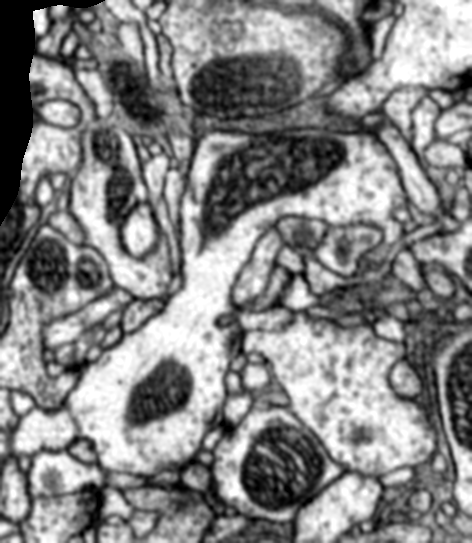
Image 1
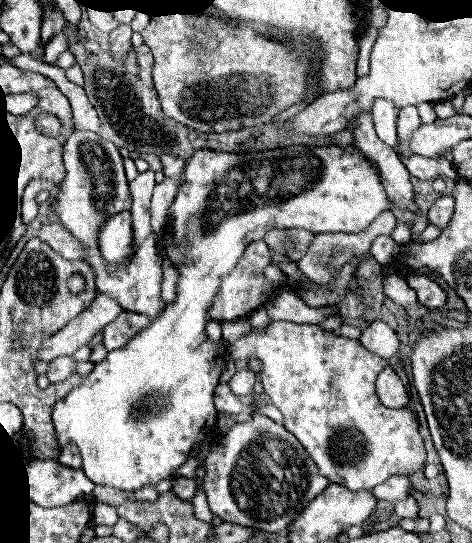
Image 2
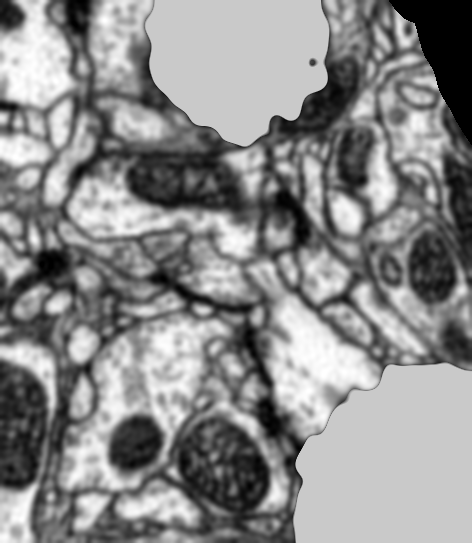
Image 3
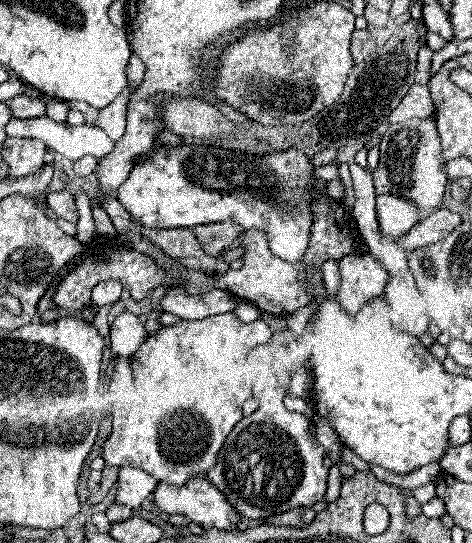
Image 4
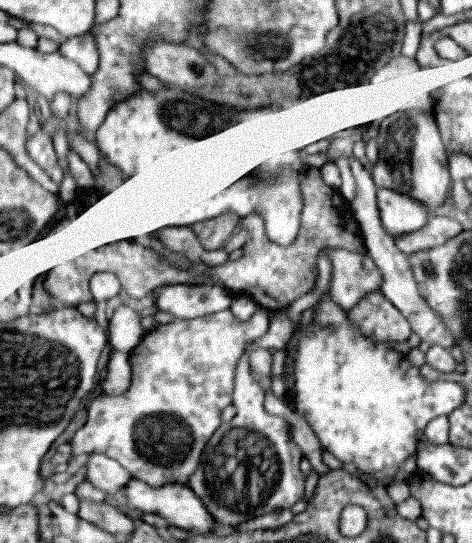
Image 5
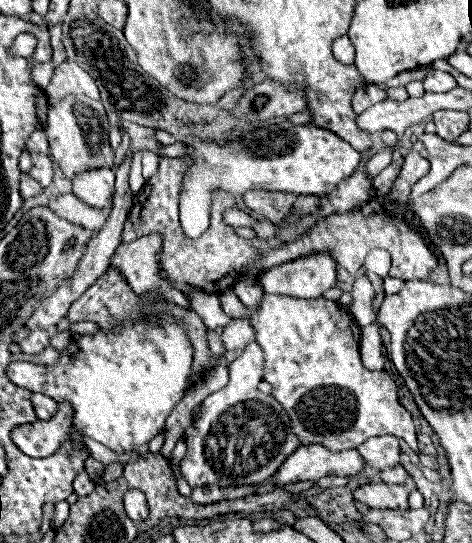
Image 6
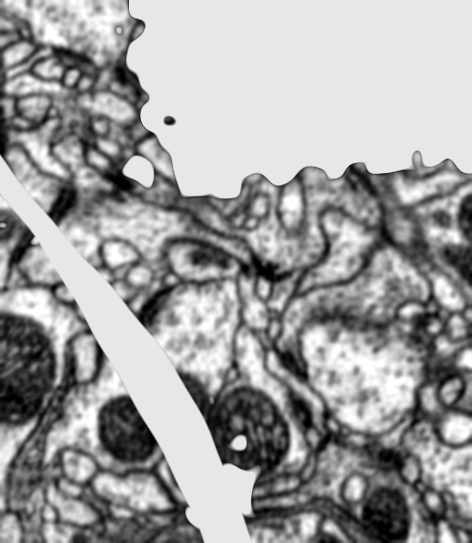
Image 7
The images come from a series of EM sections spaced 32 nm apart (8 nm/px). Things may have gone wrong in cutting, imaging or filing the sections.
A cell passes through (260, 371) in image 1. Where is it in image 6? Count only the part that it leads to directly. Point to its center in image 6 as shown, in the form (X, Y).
(235, 338)

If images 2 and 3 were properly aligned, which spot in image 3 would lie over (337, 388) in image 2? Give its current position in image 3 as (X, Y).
(134, 382)

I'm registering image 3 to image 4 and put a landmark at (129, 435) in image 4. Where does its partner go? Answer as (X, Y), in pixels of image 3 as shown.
(79, 459)

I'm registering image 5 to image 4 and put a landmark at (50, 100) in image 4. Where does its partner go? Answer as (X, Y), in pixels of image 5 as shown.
(19, 24)

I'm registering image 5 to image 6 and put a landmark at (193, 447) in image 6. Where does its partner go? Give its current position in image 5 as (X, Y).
(292, 466)

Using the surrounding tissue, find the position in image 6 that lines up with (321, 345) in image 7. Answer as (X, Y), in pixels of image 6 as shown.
(168, 358)

